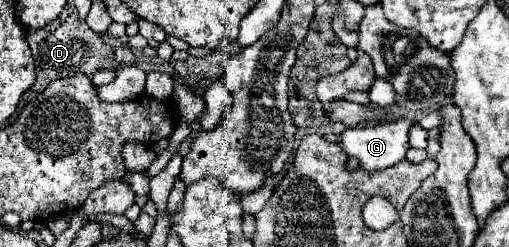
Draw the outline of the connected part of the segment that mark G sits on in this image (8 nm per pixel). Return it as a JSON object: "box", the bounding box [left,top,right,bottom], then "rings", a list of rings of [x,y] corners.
{"box":[338,118,412,172],"rings":[[[398,118],[398,120],[392,120],[392,122],[366,126],[366,128],[346,128],[344,134],[338,136],[338,142],[342,144],[348,158],[356,158],[360,162],[362,170],[376,172],[376,170],[384,170],[384,168],[390,168],[390,166],[398,164],[406,156],[406,152],[410,148],[408,146],[410,126],[412,126],[412,120]]]}

